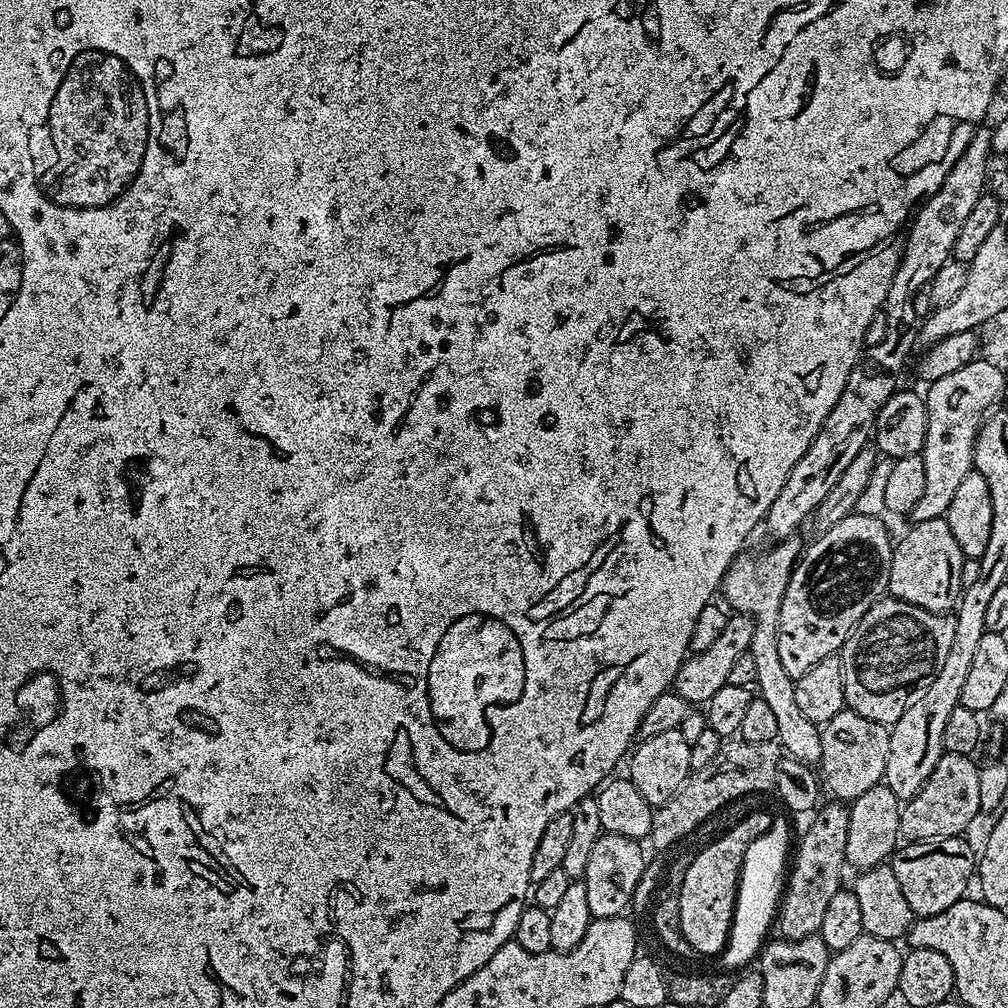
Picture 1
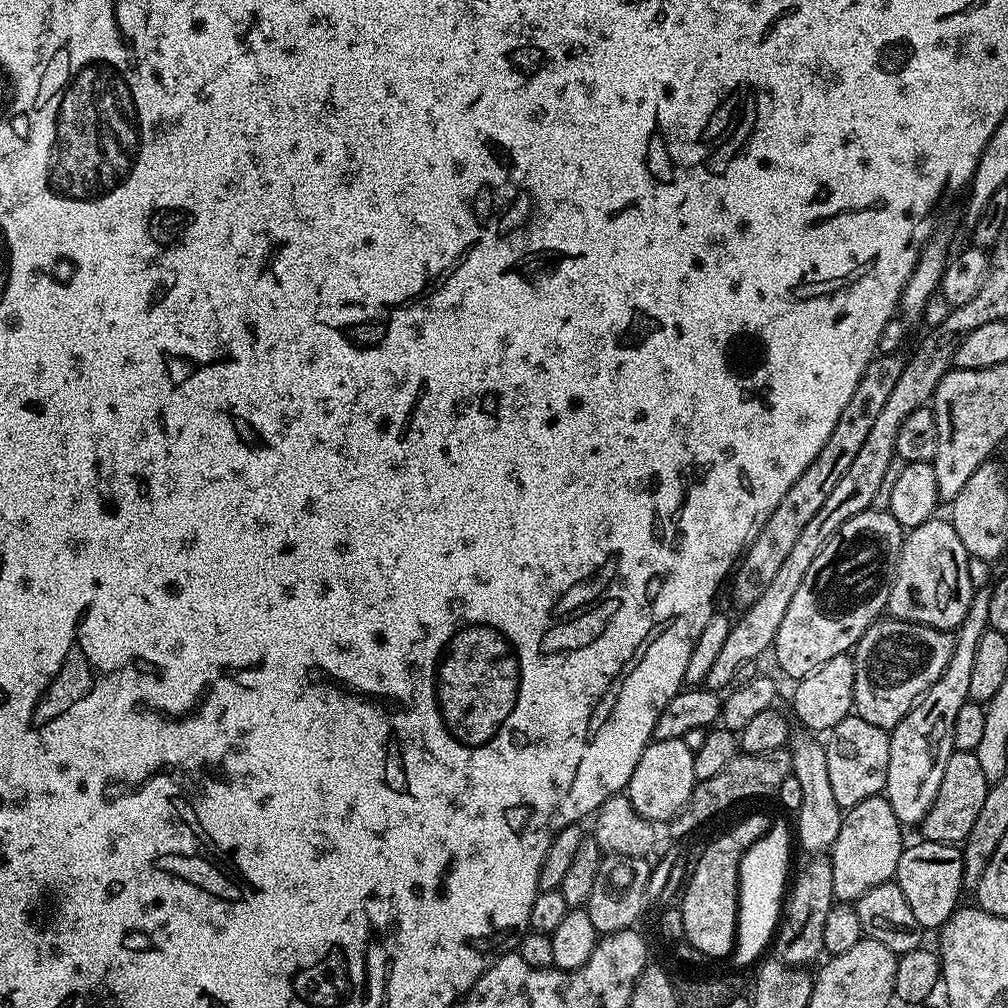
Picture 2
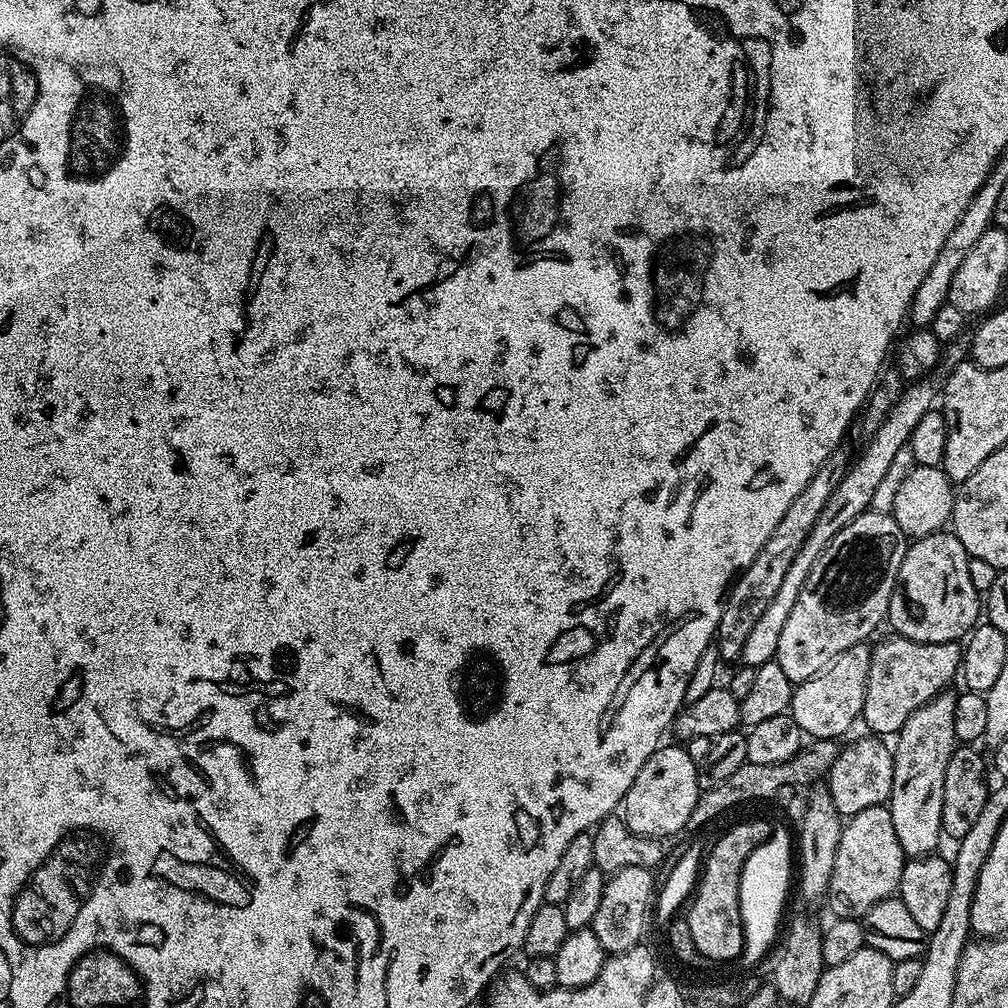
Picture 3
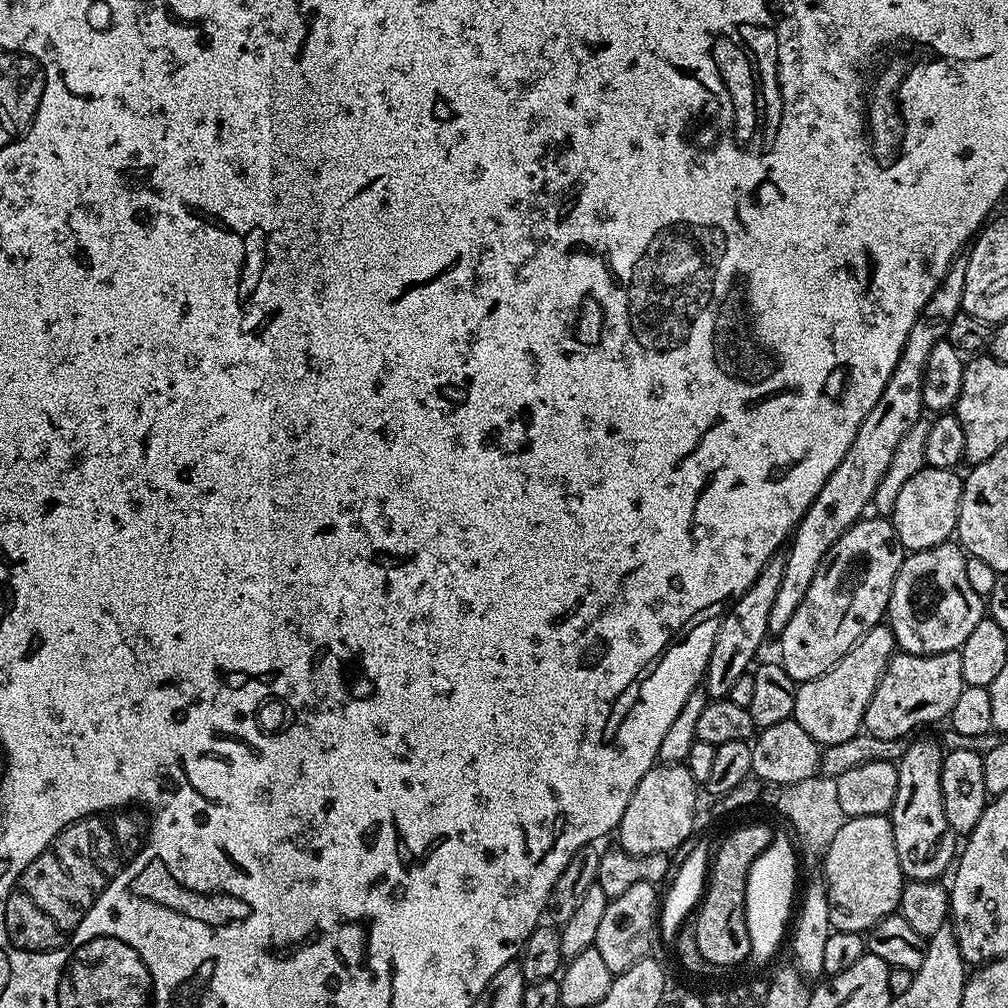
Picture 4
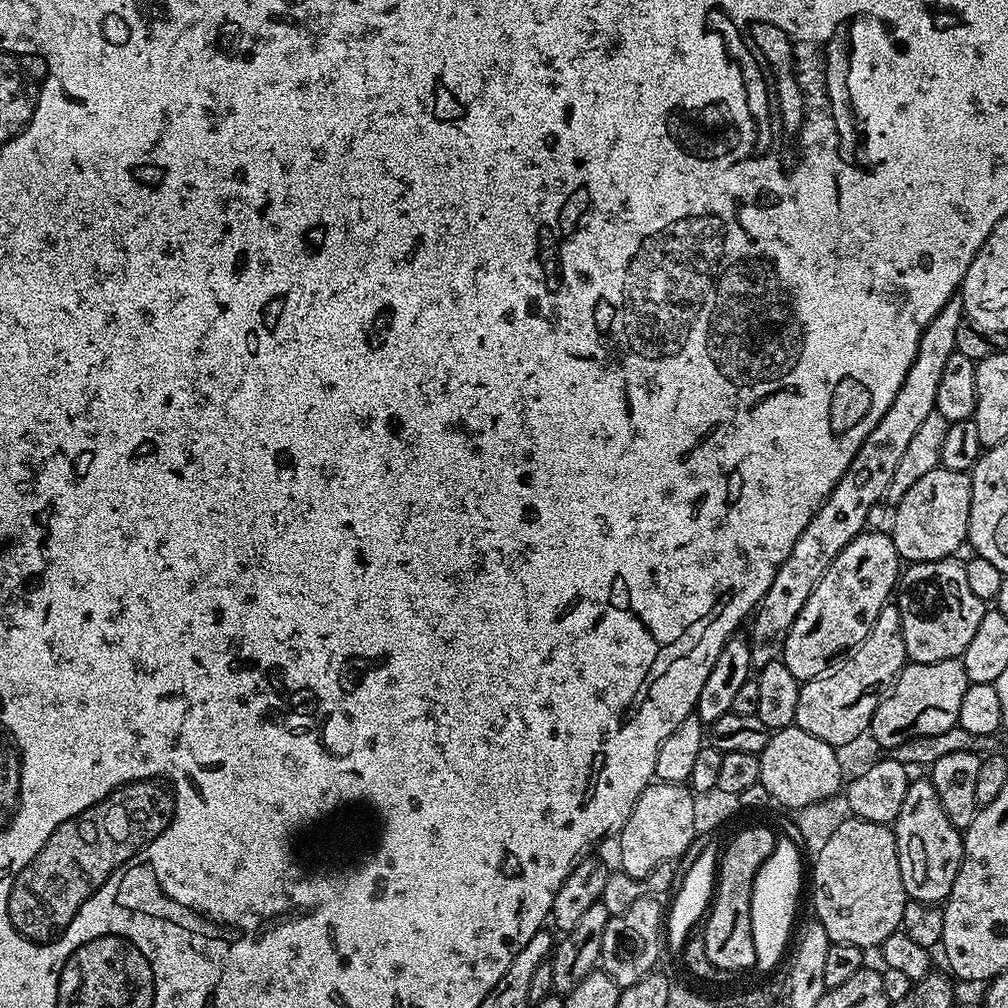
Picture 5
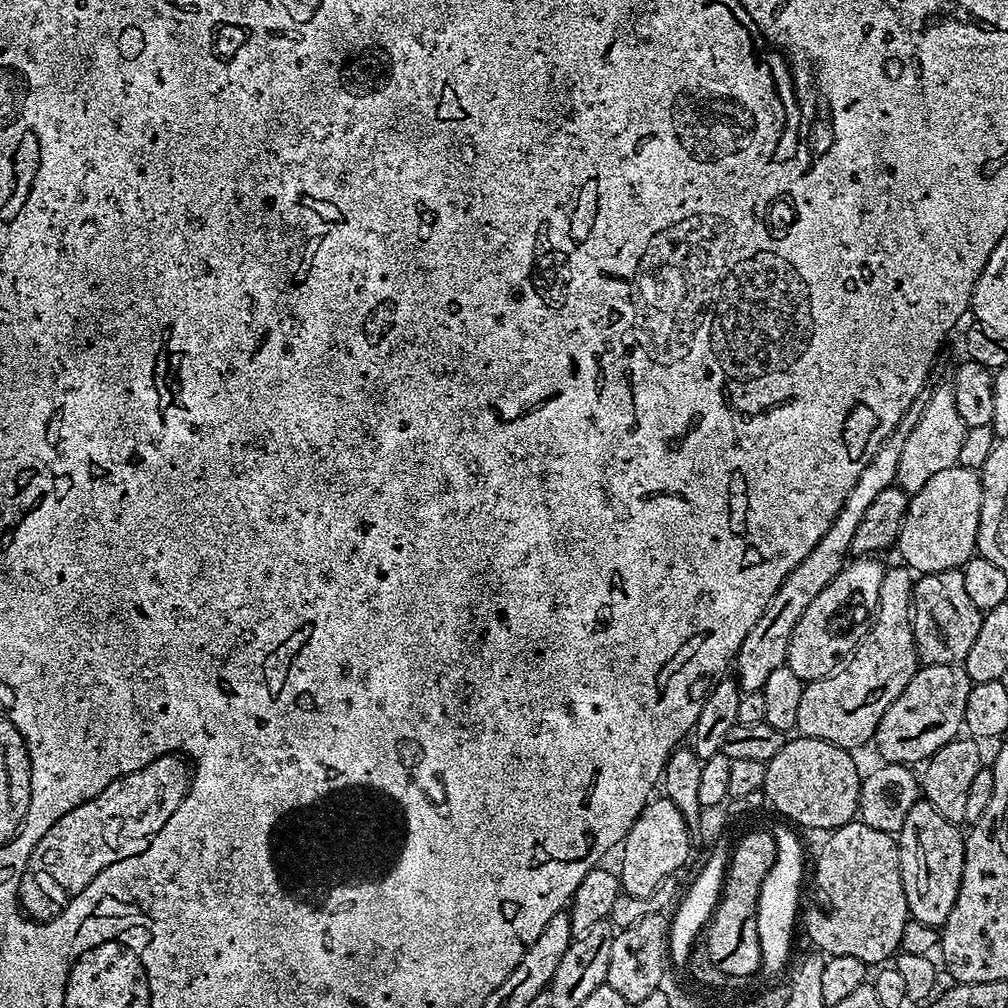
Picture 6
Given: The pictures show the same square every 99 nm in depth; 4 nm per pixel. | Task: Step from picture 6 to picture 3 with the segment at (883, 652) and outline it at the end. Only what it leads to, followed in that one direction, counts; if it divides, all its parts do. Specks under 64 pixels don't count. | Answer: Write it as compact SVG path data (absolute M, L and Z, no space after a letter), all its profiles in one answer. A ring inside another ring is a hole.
M867 643L842 650L818 674L806 678L792 690L790 714L801 733L812 740L836 740L861 719L866 698L866 678L870 674L871 647Z

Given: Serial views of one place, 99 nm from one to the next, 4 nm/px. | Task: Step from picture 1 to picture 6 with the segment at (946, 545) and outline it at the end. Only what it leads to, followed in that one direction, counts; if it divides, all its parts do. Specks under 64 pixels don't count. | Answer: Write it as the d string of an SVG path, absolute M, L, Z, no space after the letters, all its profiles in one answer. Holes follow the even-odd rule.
M959 568L930 572L921 575L912 586L912 633L916 643L916 654L921 665L959 664L970 654L974 638L978 638L978 626L982 626L982 613L966 594L966 582Z

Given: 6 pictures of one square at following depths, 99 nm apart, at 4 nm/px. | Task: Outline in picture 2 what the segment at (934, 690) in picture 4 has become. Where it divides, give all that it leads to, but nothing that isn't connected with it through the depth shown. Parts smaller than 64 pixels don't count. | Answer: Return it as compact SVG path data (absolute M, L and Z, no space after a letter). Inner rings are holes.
M881 618L873 622L866 630L866 634L862 634L854 649L855 715L870 722L870 726L878 726L885 730L895 728L924 692L930 690L934 682L938 682L942 670L946 670L946 662L950 662L955 641L955 635L943 628L931 628L895 618Z

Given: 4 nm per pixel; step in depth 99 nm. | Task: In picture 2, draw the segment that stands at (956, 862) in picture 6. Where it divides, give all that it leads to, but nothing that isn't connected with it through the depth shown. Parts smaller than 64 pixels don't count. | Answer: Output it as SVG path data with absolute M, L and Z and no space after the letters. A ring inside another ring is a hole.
M977 591L970 602L970 610L966 610L966 618L955 629L956 641L950 662L946 662L946 670L942 670L938 682L934 682L934 686L924 692L916 705L902 718L902 722L891 729L888 738L890 762L886 770L883 795L887 796L890 807L902 826L923 824L930 806L934 806L934 798L938 798L942 773L946 771L946 762L950 762L950 754L954 751L954 717L964 704L969 703L974 653L978 650L978 638L989 631L989 618L990 591Z

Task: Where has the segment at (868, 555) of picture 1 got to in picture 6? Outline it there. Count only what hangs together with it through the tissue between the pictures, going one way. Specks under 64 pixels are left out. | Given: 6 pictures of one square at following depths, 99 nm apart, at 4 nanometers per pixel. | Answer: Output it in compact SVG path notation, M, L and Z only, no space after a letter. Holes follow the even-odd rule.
M852 558L845 563L841 572L806 606L802 618L798 618L798 626L794 626L794 634L788 643L788 659L786 666L798 674L802 681L817 680L829 676L836 671L856 649L857 633L835 632L832 629L832 619L843 610L847 604L852 604L856 596L864 596L868 606L878 602L878 590L882 586L882 578L886 571L885 565L880 565L876 558Z

